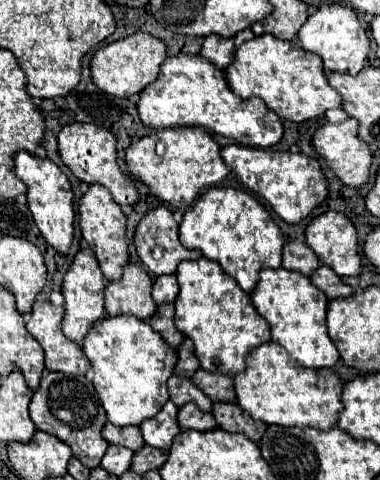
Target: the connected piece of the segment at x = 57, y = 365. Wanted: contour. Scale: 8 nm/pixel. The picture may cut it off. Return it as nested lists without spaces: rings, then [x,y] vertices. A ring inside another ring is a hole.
[[[36,301],[32,313],[24,317],[26,329],[42,345],[44,365],[48,369],[70,375],[84,375],[90,369],[90,361],[78,343],[64,337],[60,329],[62,315],[64,307],[52,305],[50,301]]]

